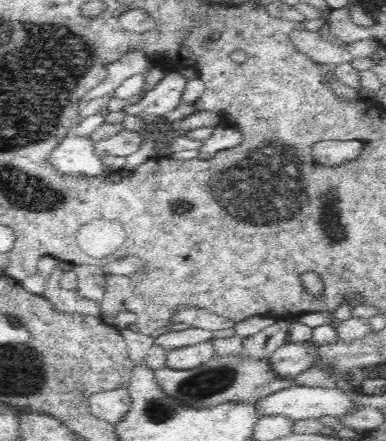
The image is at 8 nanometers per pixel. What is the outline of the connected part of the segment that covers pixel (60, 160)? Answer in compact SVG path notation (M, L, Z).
M67 136L52 150L50 163L66 175L100 177L114 183L133 173L127 168L118 171L106 169L100 157L94 153L94 144L87 136Z

